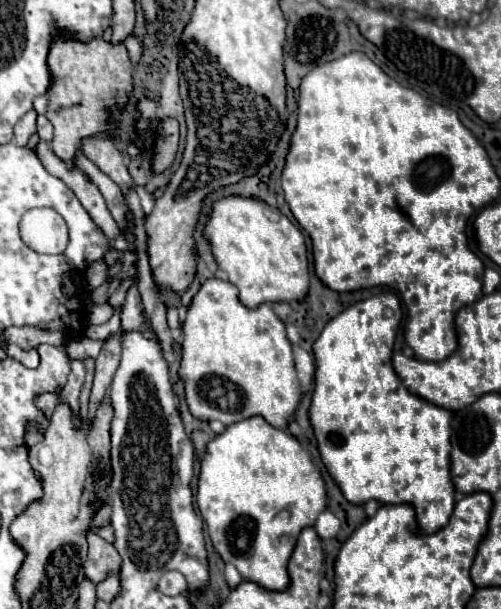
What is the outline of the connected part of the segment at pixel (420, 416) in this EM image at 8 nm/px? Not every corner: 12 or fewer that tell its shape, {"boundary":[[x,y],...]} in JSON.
{"boundary":[[381,292],[313,344],[309,420],[349,504],[449,522],[451,414],[391,366]]}

